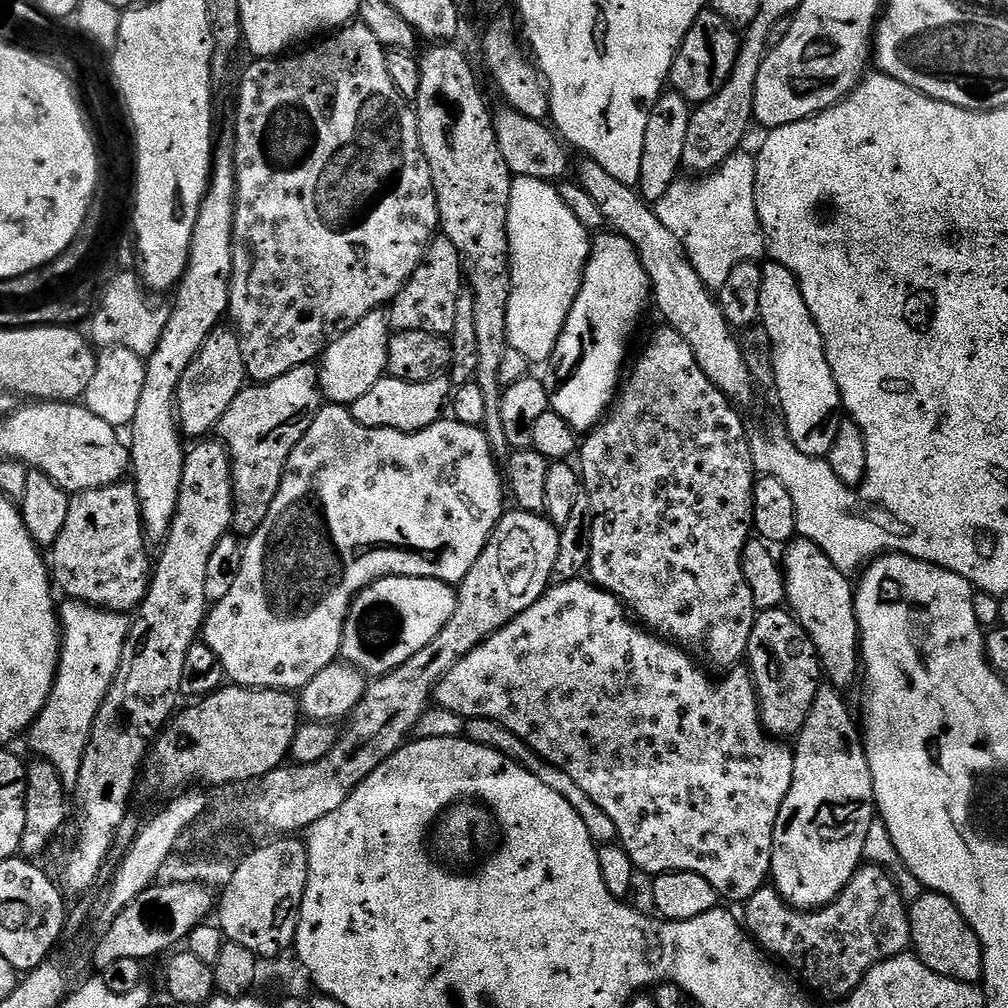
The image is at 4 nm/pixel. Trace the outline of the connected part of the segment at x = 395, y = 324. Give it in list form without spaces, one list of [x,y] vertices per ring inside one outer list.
[[[440,234],[428,245],[428,253],[424,260],[414,270],[412,277],[402,286],[400,293],[393,297],[390,305],[390,323],[396,332],[429,332],[435,336],[451,337],[454,330],[454,312],[458,310],[458,298],[462,294],[462,285],[466,277],[460,263],[458,250],[454,250],[454,242],[450,242],[447,236]]]

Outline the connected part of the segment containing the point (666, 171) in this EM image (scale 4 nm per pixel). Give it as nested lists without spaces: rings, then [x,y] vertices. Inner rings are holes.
[[[675,90],[665,91],[652,108],[650,122],[646,122],[646,143],[642,146],[642,174],[638,191],[640,197],[651,205],[657,204],[681,175],[686,150],[686,130],[690,130],[690,118],[694,108],[688,99]]]

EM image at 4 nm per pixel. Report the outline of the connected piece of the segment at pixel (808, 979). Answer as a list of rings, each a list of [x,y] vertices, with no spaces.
[[[877,864],[861,866],[839,898],[825,908],[789,908],[771,886],[759,888],[743,908],[742,923],[757,945],[769,957],[785,960],[805,985],[808,983],[829,1002],[843,1000],[875,964],[905,955],[912,943],[909,905],[904,903],[891,874]]]

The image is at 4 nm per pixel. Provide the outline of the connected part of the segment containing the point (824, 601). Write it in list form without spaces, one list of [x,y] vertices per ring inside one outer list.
[[[796,538],[783,549],[782,567],[786,580],[786,604],[810,638],[827,683],[841,690],[852,688],[862,676],[860,627],[856,617],[856,593],[853,581],[830,558],[823,548],[803,538]]]

